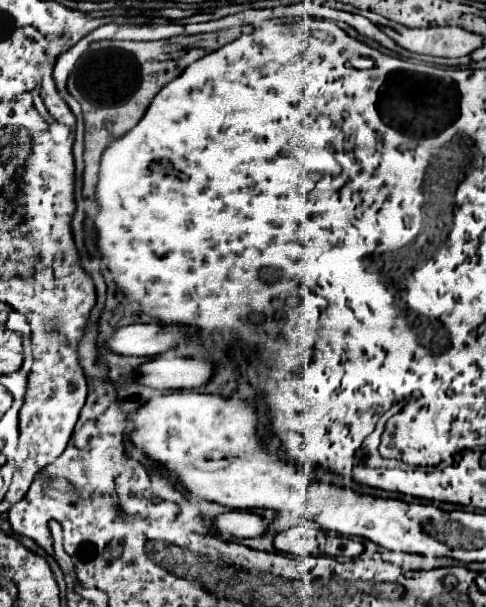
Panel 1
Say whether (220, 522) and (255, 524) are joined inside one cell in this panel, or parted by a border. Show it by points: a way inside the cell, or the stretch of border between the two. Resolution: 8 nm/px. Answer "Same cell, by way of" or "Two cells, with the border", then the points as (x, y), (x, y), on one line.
Same cell, by way of (237, 523)

